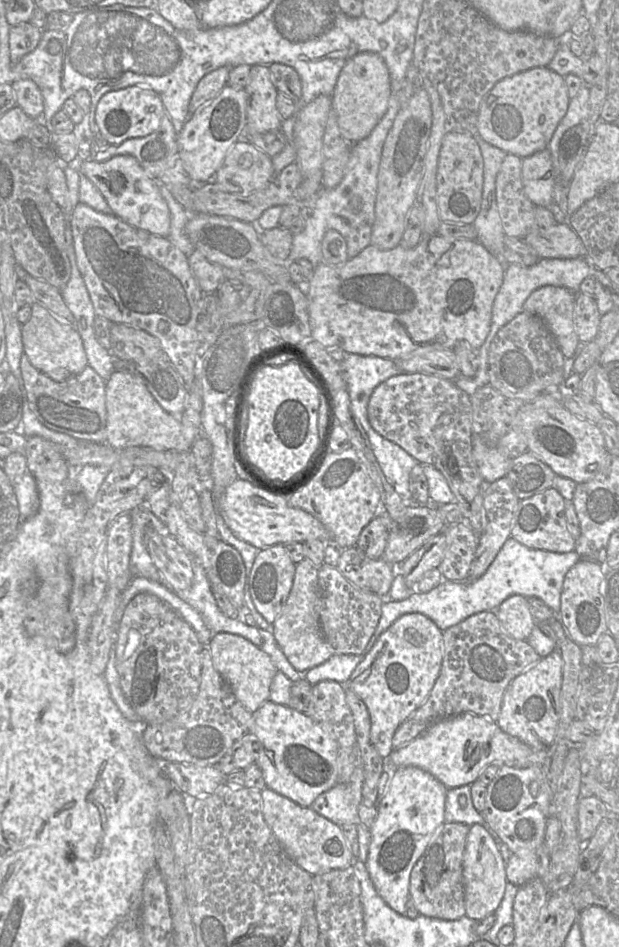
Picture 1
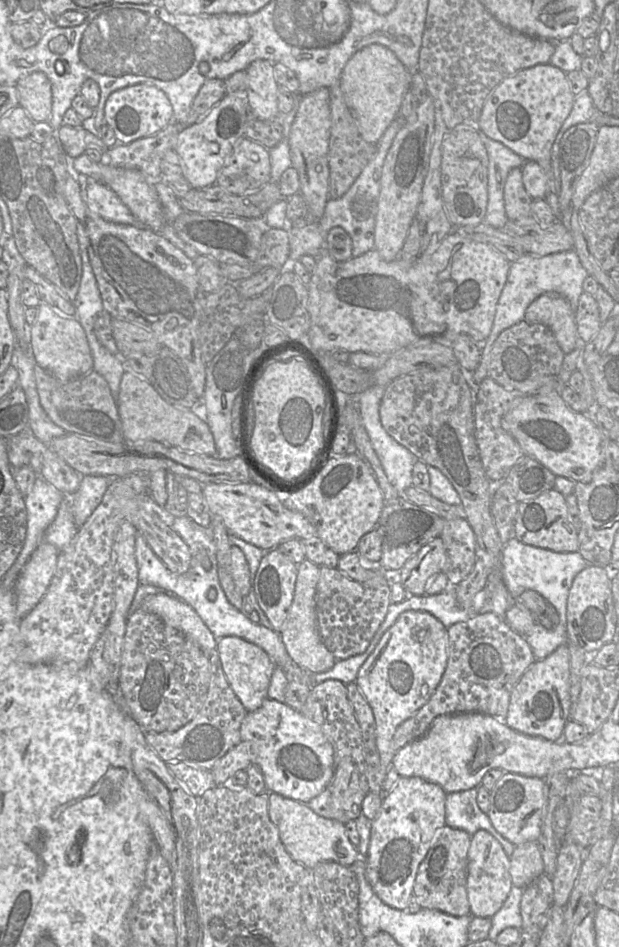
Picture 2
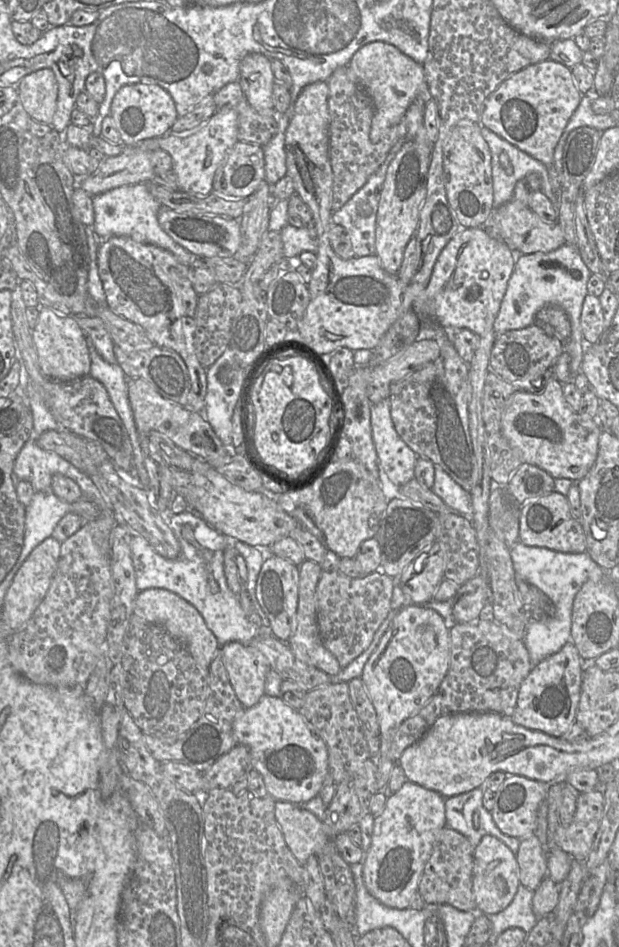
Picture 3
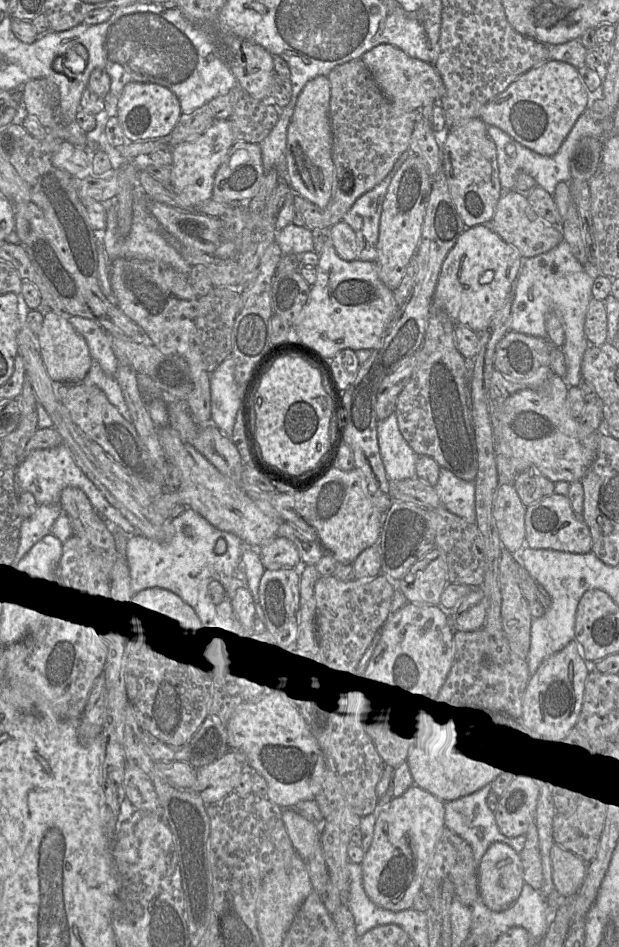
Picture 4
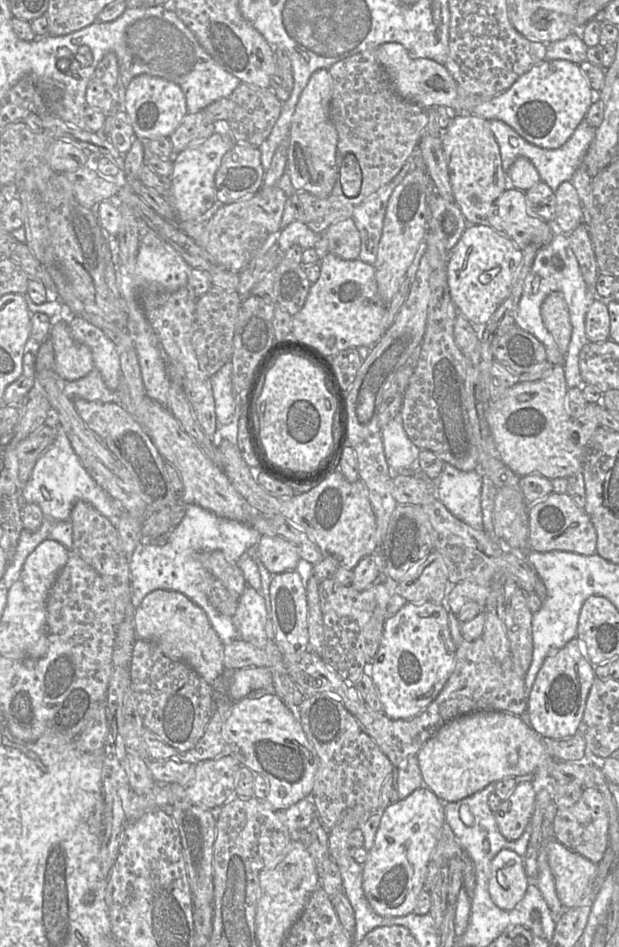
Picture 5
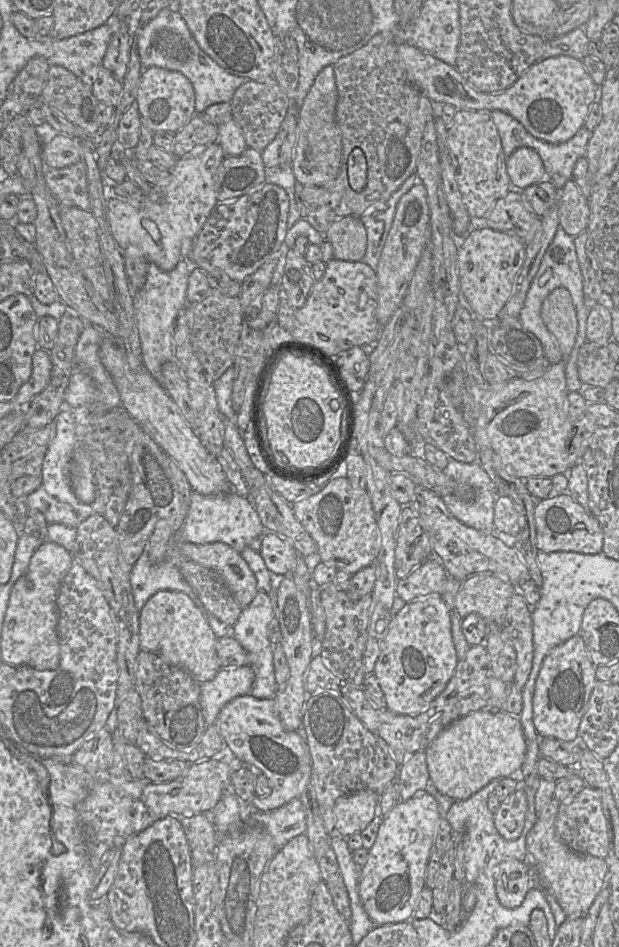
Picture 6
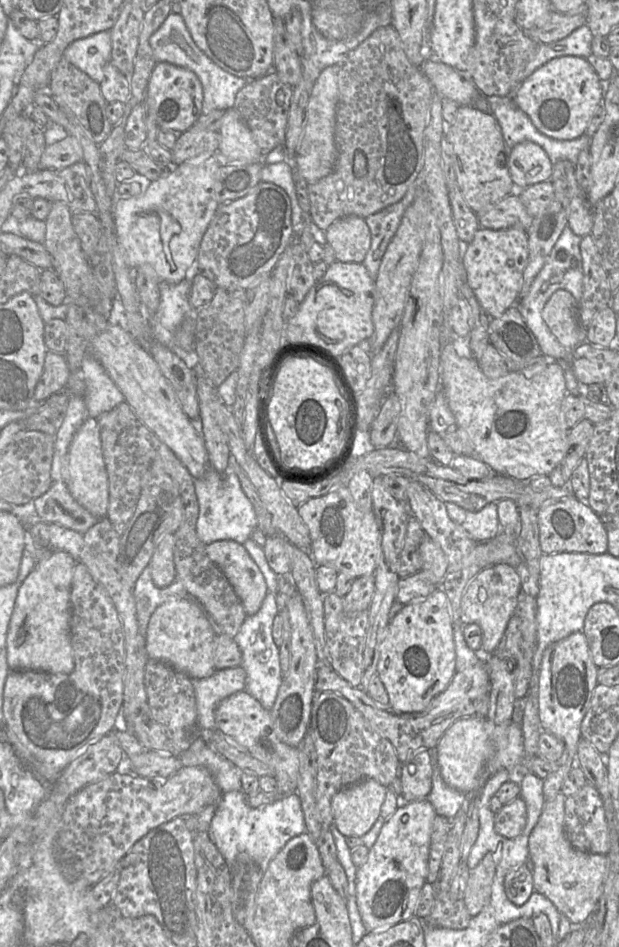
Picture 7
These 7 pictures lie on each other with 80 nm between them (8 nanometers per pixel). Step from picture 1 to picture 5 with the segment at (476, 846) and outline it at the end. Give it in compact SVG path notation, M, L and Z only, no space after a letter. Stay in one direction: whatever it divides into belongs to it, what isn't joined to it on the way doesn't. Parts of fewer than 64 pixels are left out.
M509 849L499 851L491 861L489 893L492 901L502 910L512 910L524 897L531 880L528 878L523 857Z

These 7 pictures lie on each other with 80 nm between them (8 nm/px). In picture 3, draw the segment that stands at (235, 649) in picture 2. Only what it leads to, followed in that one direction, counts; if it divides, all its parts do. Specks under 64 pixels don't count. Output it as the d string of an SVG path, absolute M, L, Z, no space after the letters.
M240 642L220 646L220 651L238 700L244 708L255 706L265 695L266 675L270 670L266 658Z

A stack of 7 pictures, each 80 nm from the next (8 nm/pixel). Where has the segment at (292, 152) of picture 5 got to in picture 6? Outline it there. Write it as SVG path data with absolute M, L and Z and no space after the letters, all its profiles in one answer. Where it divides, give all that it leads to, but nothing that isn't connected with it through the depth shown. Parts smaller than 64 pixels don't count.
M333 66L320 71L299 109L297 139L292 164L296 181L303 186L322 186L334 180L340 170L342 143L336 120L338 93Z

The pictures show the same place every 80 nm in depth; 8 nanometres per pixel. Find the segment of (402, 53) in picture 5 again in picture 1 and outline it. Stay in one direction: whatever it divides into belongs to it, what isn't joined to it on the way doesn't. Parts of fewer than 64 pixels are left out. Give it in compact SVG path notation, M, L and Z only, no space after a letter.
M362 52L347 61L338 78L332 97L332 109L342 136L356 143L373 131L387 112L391 81L384 60L376 53Z

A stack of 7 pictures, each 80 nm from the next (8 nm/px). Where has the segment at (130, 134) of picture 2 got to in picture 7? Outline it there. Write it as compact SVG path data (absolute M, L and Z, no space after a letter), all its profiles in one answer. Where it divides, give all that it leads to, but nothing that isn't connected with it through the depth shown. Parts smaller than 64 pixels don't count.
M158 62L148 81L145 100L146 114L155 118L159 128L184 132L202 114L203 88L197 75L189 69L169 62Z

